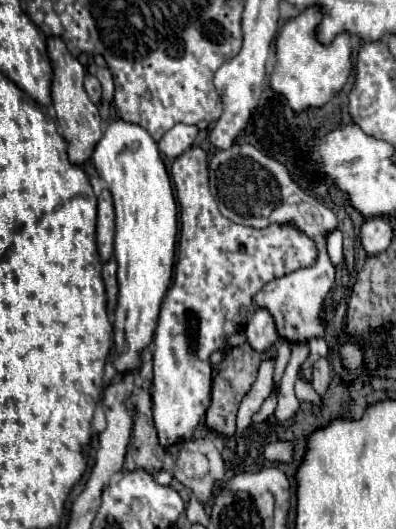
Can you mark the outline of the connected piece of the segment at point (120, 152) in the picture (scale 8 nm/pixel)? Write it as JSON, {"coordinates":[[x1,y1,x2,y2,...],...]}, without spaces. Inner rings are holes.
{"coordinates":[[112,119,98,141,94,153,92,153,94,167,98,175,108,183,108,189,114,199,116,209,116,239,114,239,114,257,118,261,118,309,116,309,116,321,114,321,114,341,116,341,116,371,136,371,142,365,142,351,152,341,156,319,160,311,162,297,170,285,172,279,172,267,174,267,176,253,176,233,178,233,178,209,174,191,170,185,168,171,164,167,164,161,160,157,156,141,148,135,146,129,142,129,136,123,128,123,122,119],[138,143,136,149,132,145]]}

